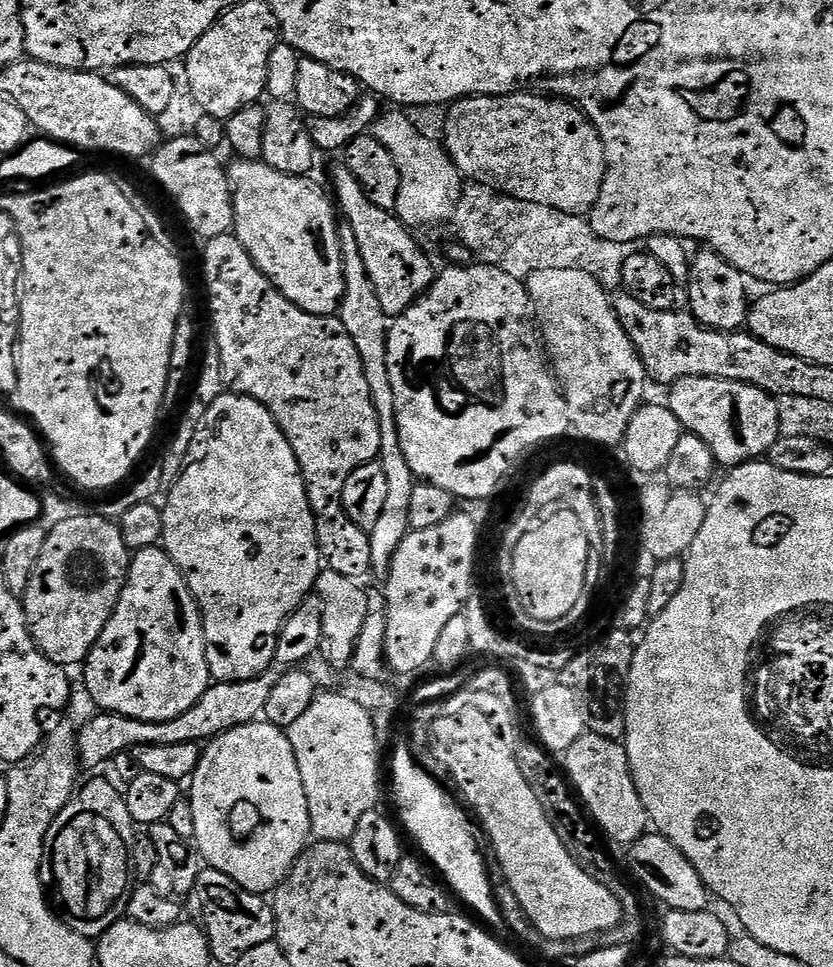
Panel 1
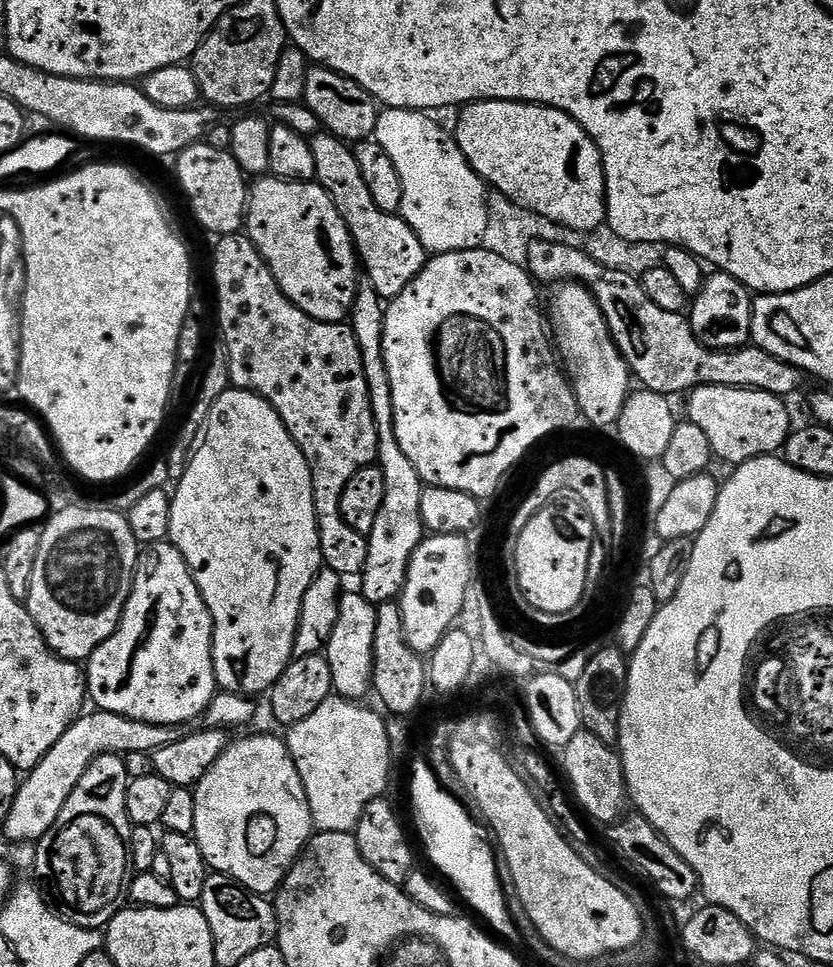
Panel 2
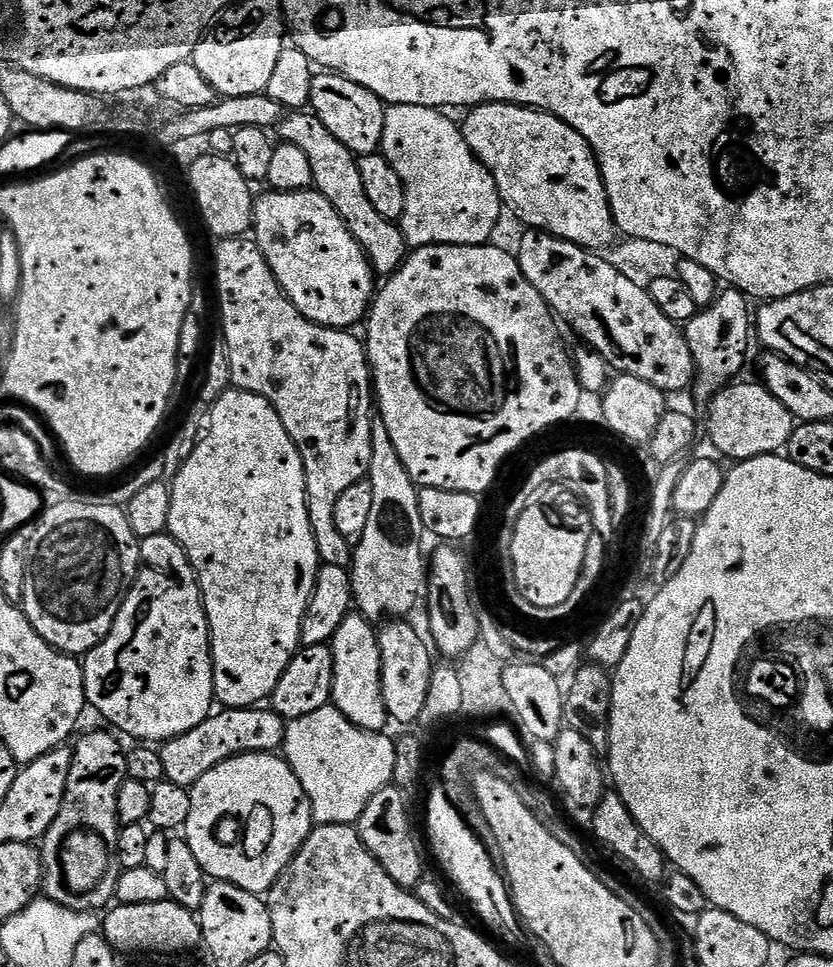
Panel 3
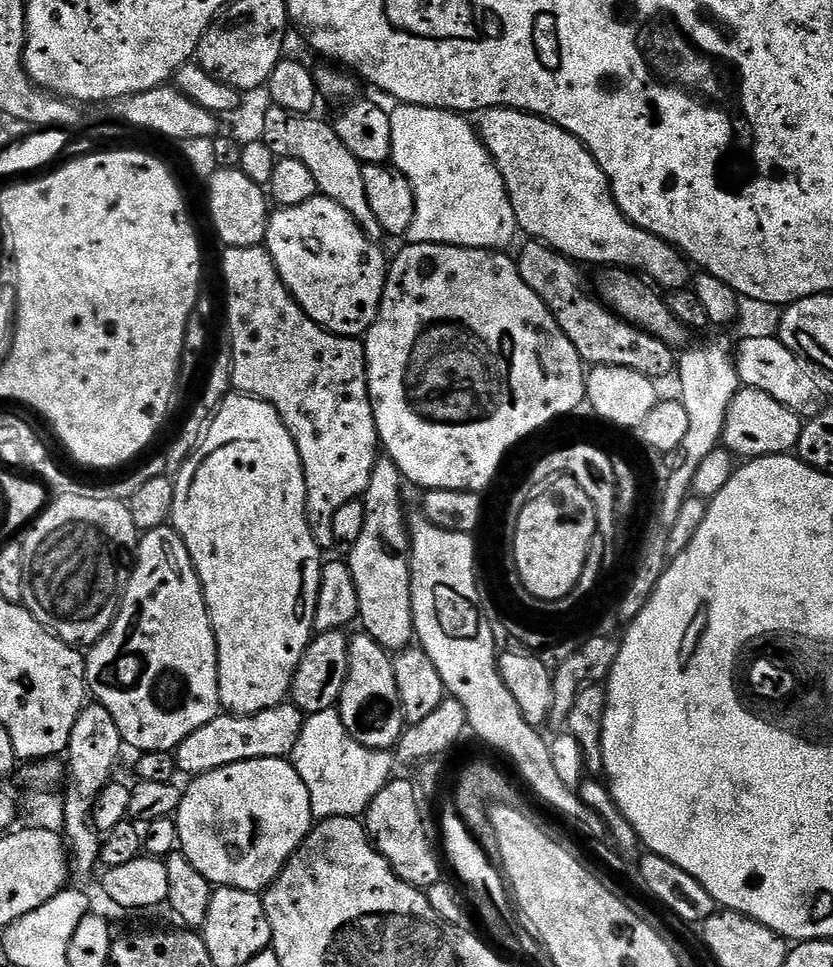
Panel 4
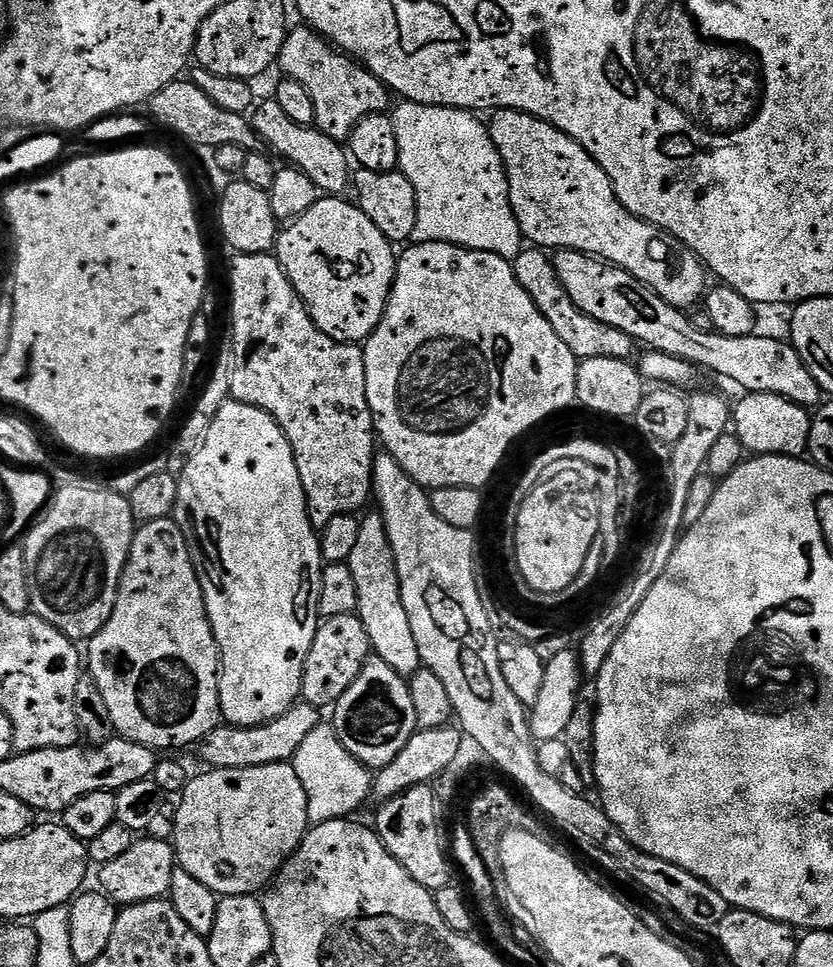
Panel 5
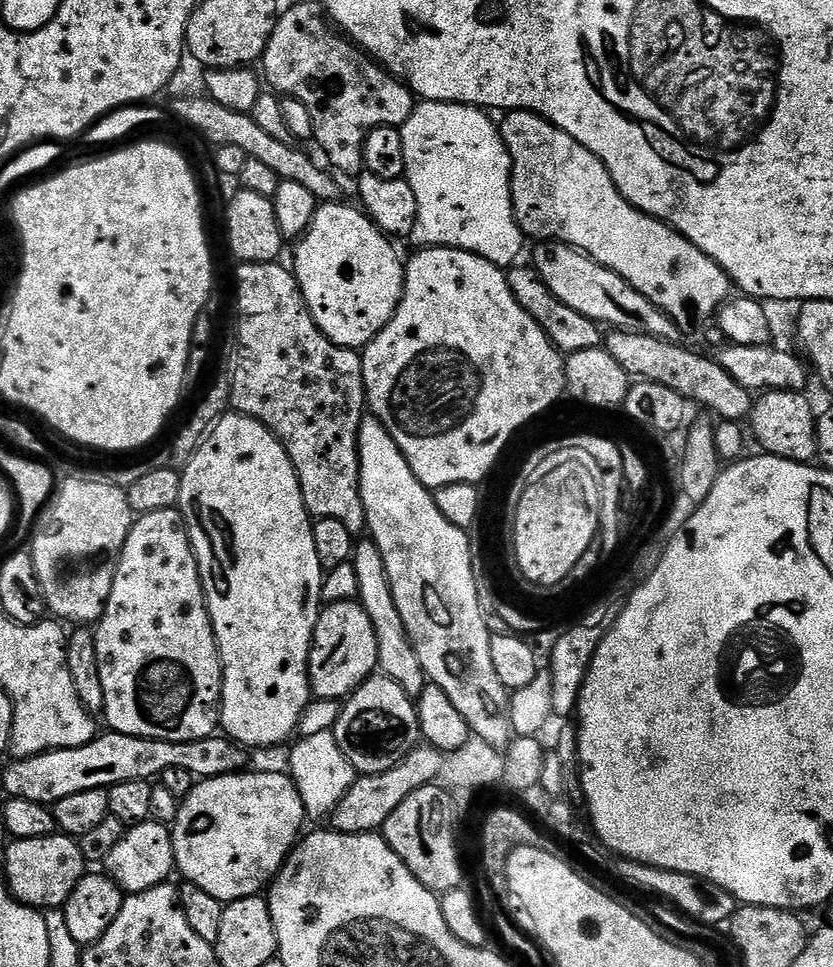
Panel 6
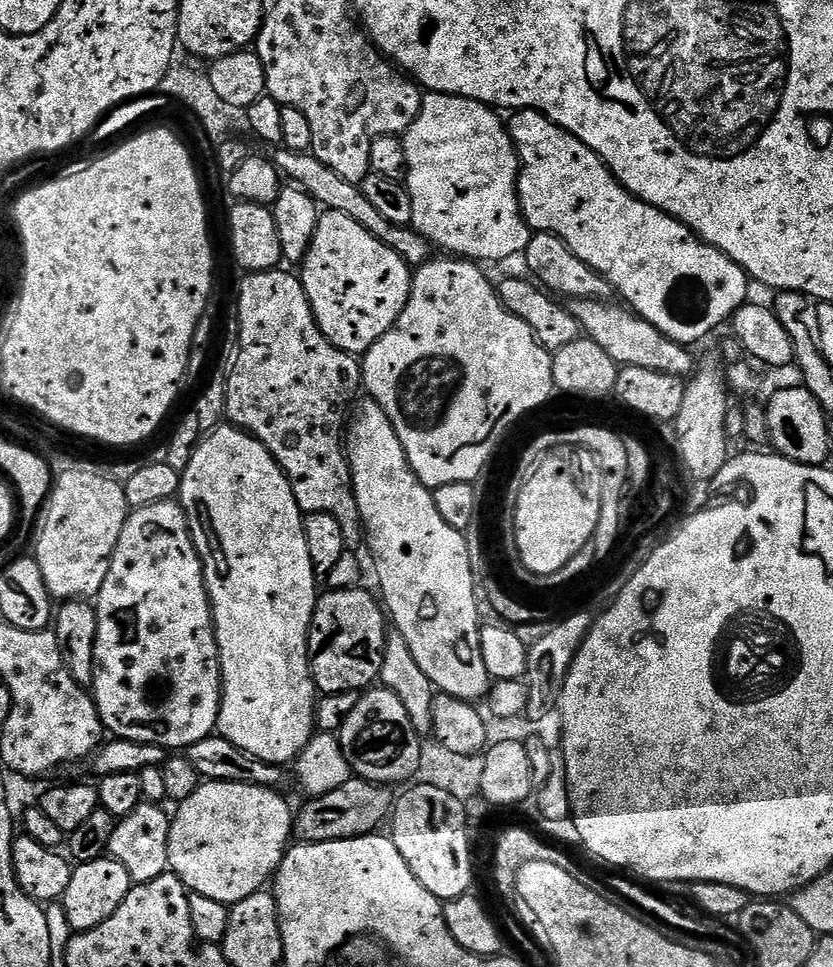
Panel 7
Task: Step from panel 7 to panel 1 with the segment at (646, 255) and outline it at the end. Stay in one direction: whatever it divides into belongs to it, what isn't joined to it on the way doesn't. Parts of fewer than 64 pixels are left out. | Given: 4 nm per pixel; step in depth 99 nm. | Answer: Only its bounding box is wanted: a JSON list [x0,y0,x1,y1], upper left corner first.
[442,90,608,217]

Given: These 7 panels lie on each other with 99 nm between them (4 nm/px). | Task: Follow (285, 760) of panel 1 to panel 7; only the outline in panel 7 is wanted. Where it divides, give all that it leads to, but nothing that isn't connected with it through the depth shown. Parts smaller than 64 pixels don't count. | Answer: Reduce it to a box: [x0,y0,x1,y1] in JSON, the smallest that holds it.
[168,780,294,906]

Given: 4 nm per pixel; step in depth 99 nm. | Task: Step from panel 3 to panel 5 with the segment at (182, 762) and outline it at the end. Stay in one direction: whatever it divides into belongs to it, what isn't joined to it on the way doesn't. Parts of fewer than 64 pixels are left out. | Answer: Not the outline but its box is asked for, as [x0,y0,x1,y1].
[198,702,321,770]

